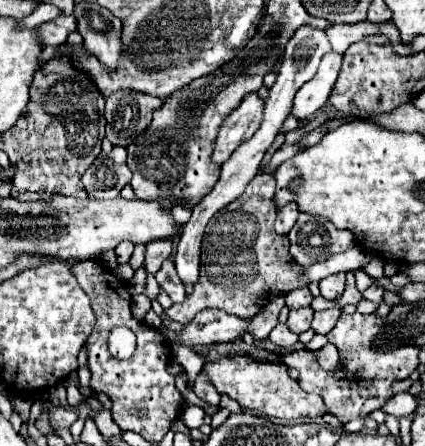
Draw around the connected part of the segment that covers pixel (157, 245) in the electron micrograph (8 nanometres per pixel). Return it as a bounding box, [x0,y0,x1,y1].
[145,239,173,273]

